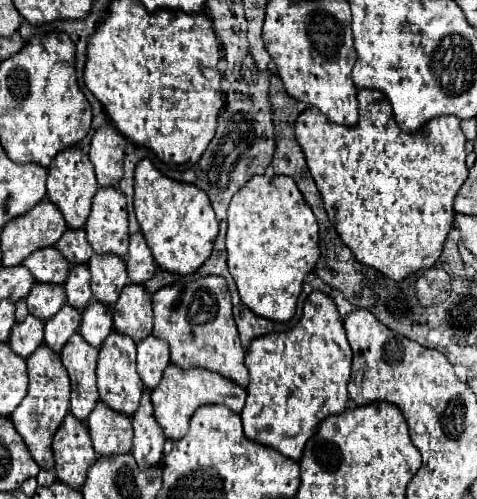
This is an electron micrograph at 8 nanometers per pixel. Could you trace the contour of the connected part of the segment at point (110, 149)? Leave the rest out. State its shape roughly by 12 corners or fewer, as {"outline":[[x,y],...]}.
{"outline":[[112,124],[94,132],[88,156],[100,186],[118,186],[126,138]]}

